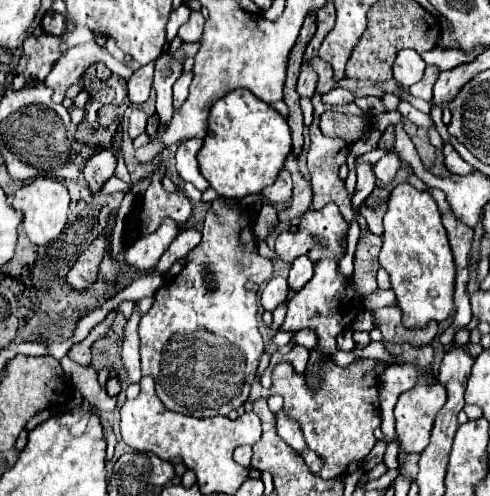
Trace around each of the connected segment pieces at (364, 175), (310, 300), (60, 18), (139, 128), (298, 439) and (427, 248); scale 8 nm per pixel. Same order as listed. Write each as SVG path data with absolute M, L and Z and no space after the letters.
M370 163L358 165L356 167L356 173L358 173L358 181L356 181L356 191L352 195L352 205L354 205L354 209L360 209L362 201L376 187L376 177L374 177L374 171L372 171L372 165Z
M334 257L322 259L314 263L314 277L306 283L302 291L298 291L290 301L288 301L288 313L286 319L280 327L280 331L302 331L302 329L312 329L318 337L316 347L310 351L310 363L308 363L308 373L306 373L306 385L310 391L316 391L322 383L322 369L330 361L330 355L338 351L336 347L336 337L344 331L350 329L356 317L364 311L364 297L358 293L358 287L354 285L352 277L344 277L338 269L338 261Z
M50 9L50 11L44 15L44 19L42 19L42 29L44 29L44 33L48 33L48 35L60 37L60 35L66 31L66 17Z
M132 109L130 119L128 119L128 135L130 135L130 139L136 139L140 133L144 133L146 121L148 121L148 115L142 109Z
M280 411L276 417L278 417L278 435L300 455L308 447L306 441L304 441L304 437L302 437L300 425L296 421L286 419L286 413L284 411Z
M400 183L390 191L388 211L384 215L384 245L380 251L380 267L390 275L392 289L398 299L398 307L402 309L402 321L406 327L424 327L428 321L444 321L454 309L452 293L454 293L454 259L448 245L446 229L440 219L440 211L428 191L418 191L410 183Z

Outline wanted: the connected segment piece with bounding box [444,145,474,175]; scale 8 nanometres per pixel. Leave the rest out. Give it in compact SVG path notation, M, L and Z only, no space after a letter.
M444 145L444 163L448 167L448 171L456 173L456 175L468 175L474 173L474 167L468 165L456 151L452 145Z

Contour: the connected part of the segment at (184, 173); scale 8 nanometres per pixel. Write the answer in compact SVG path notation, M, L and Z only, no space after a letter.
M198 137L182 141L178 151L176 151L176 171L184 181L190 181L200 191L206 191L210 185L202 177L202 173L198 169L198 161L196 161L196 153L198 153L200 147L202 147L202 139L198 139Z

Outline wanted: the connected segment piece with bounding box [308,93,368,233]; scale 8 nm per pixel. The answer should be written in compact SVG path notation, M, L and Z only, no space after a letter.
M314 93L312 97L312 105L314 105L314 121L310 125L310 149L308 149L308 171L310 171L310 183L312 183L312 203L314 203L314 209L322 209L324 205L328 203L336 203L340 213L346 217L348 223L352 221L358 221L360 225L360 231L366 233L368 231L368 225L366 225L366 219L360 215L360 213L354 213L352 205L350 205L350 195L344 187L344 181L338 177L338 169L340 165L346 163L348 155L350 155L350 149L352 149L352 141L344 141L344 139L338 139L338 137L324 137L318 129L318 119L320 115L326 111L326 109L332 109L332 111L344 111L346 115L358 115L358 117L364 117L368 115L366 111L362 111L354 101L348 103L348 105L342 105L342 107L330 107L326 103L322 103L322 95L320 93Z

